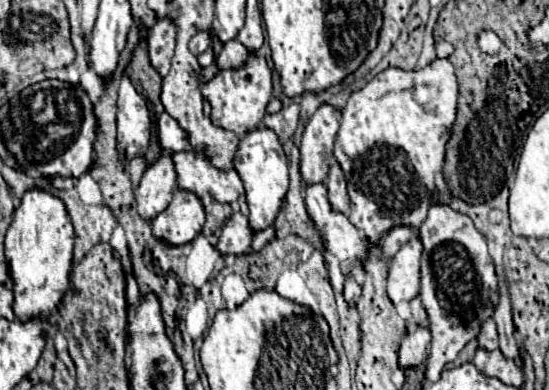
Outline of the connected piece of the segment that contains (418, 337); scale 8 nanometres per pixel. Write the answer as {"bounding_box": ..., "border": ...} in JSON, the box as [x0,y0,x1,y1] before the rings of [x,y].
{"bounding_box":[398,326,430,368],"border":[[[416,326],[416,328],[408,330],[406,336],[402,338],[400,352],[398,352],[400,366],[410,368],[410,366],[418,366],[418,364],[426,362],[426,358],[428,358],[428,352],[426,352],[428,342],[430,342],[430,332],[426,328]]]}

